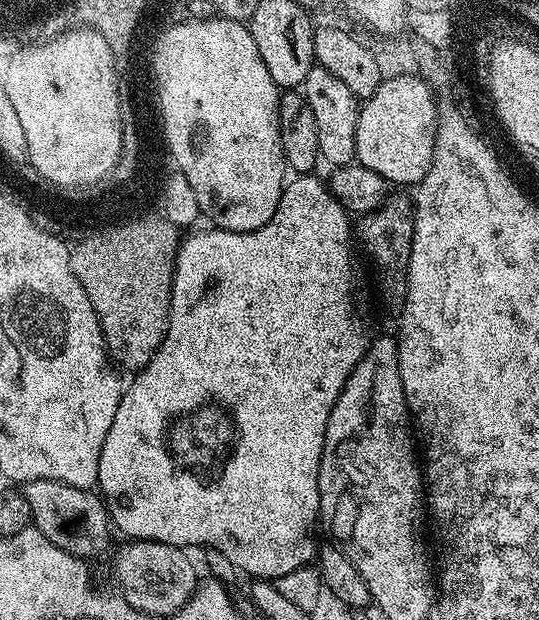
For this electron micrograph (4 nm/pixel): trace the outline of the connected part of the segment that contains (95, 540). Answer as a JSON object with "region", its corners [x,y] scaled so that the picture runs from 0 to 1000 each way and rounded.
{"region":[[[67,773],[50,779],[45,803],[58,819],[61,850],[76,848],[91,869],[124,882],[134,895],[173,902],[180,892],[195,889],[197,877],[204,873],[204,860],[208,861],[208,842],[197,826],[197,811],[180,794],[134,785],[126,779],[111,779],[96,773]]]}

